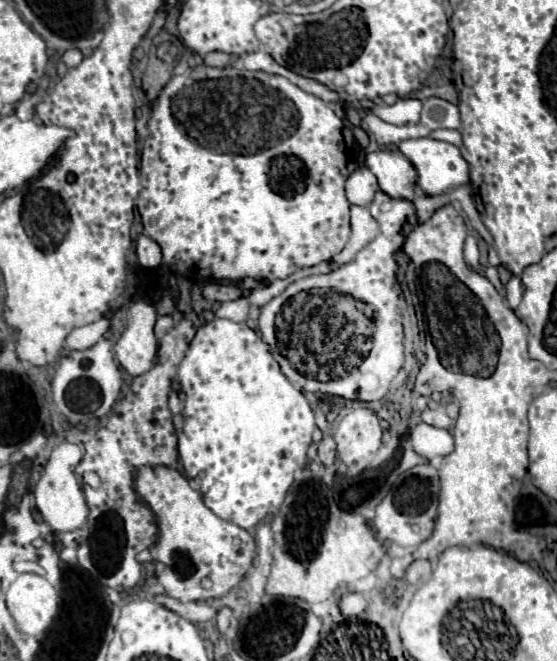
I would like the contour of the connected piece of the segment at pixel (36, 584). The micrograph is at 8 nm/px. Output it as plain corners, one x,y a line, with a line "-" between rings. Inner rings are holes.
20,574
6,592
6,606
24,634
42,634
58,612
58,592
38,574

